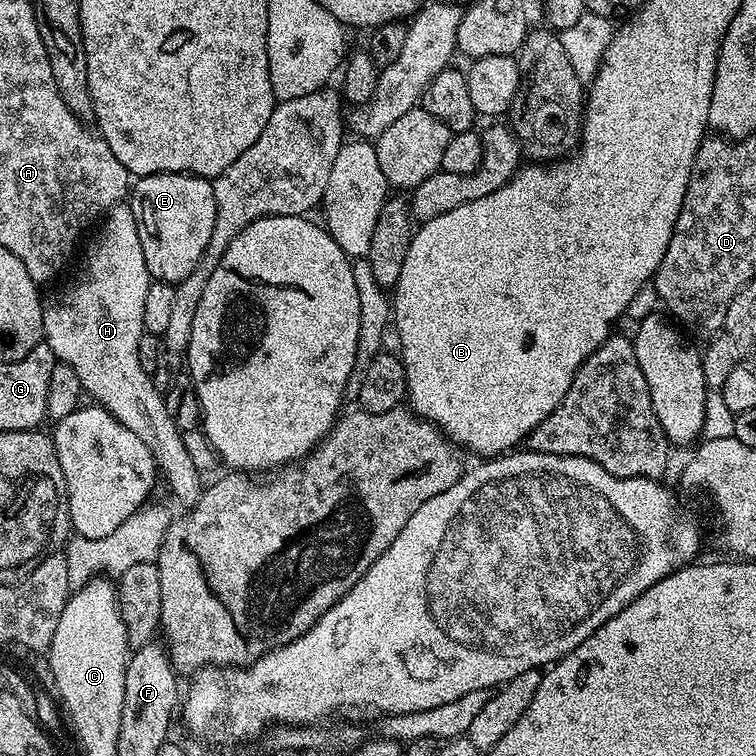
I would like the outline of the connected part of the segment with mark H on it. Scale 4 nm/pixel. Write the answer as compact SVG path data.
M121 202L111 209L103 217L102 223L99 225L100 237L92 244L92 249L84 256L84 265L80 268L80 273L76 276L76 281L65 290L60 296L60 301L57 304L48 304L44 310L44 335L43 339L50 346L50 350L56 355L57 361L61 364L68 364L74 370L74 374L78 374L80 379L80 387L85 393L88 392L93 396L95 403L99 407L105 408L118 422L122 422L122 426L126 426L126 430L130 430L130 434L134 434L144 444L144 447L148 449L153 460L156 461L159 469L168 475L168 484L172 487L172 492L176 496L189 496L189 498L195 497L197 493L201 491L202 483L200 484L200 476L196 473L196 464L192 461L192 456L188 453L188 448L184 445L185 437L182 435L179 428L176 427L176 421L173 413L164 405L165 397L155 388L155 382L153 377L144 369L142 362L138 358L138 342L142 338L144 331L144 323L142 322L142 306L146 303L146 290L150 283L150 277L148 275L148 267L146 266L146 258L142 254L142 242L138 238L138 226L136 225L136 219L132 213L131 207L127 203Z

